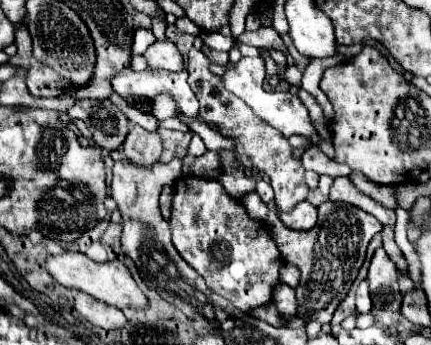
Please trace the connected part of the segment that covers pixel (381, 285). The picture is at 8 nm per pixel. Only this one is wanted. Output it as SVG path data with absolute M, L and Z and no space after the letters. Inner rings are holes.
M383 247L375 249L371 265L369 265L367 279L369 279L373 307L375 309L399 311L401 291L397 285L397 269L395 269L395 263L387 257Z

